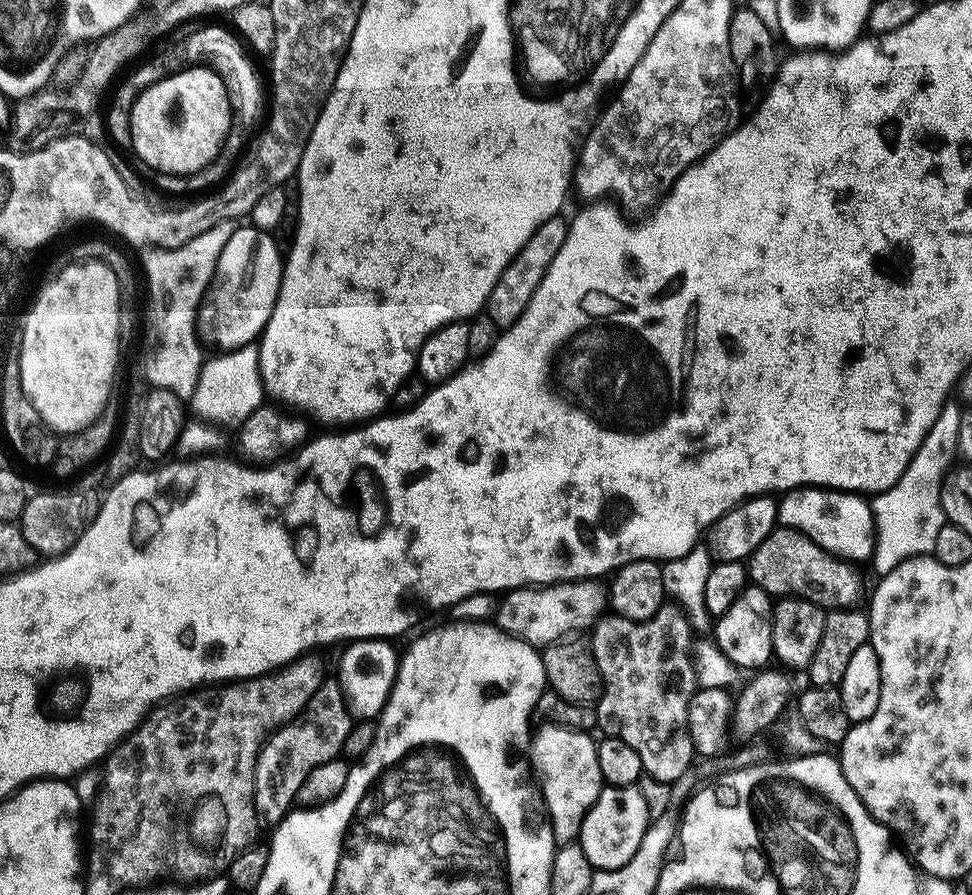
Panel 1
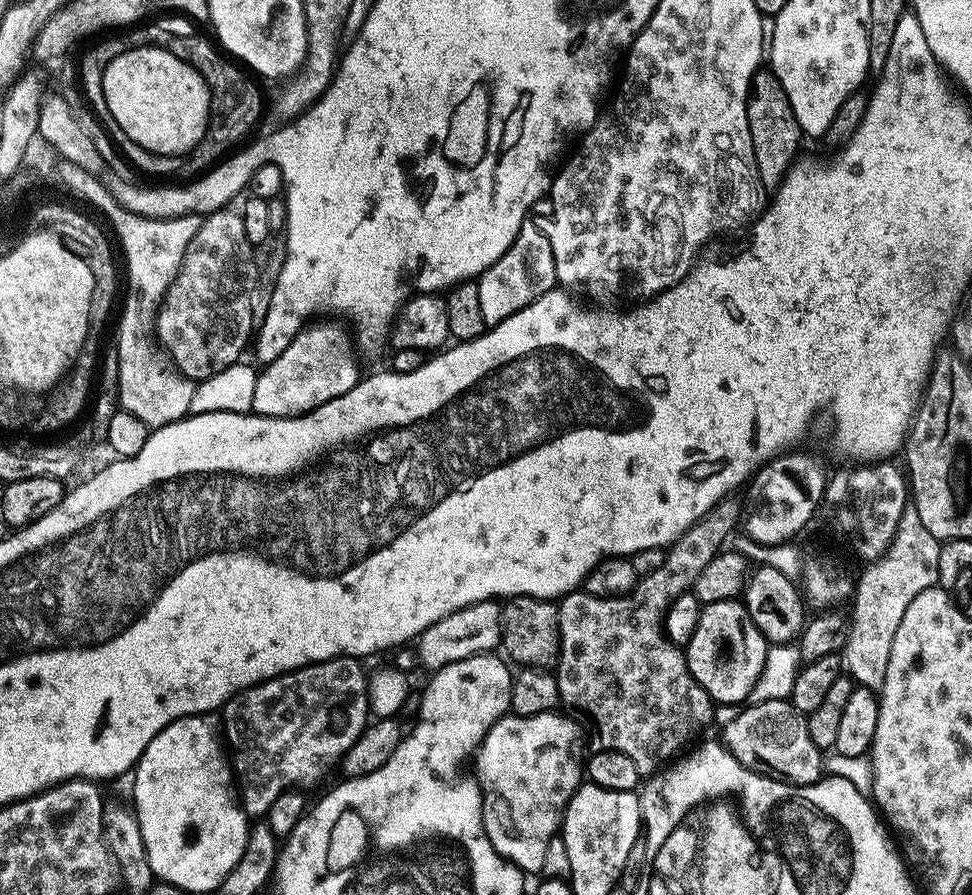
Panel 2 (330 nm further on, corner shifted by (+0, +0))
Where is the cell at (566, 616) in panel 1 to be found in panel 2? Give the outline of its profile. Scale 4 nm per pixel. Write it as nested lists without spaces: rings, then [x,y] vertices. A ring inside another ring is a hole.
[[[483,600],[477,604],[466,606],[462,610],[447,612],[441,620],[431,624],[420,633],[415,641],[416,656],[429,673],[434,674],[440,668],[450,666],[450,662],[458,662],[462,658],[491,653],[501,647],[500,643],[500,609],[496,600]]]

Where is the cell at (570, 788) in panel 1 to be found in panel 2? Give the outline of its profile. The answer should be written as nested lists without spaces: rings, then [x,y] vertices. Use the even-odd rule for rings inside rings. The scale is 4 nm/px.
[[[553,710],[533,716],[513,716],[501,718],[480,743],[474,753],[476,774],[474,781],[480,788],[484,829],[498,854],[516,865],[521,872],[543,873],[542,862],[546,858],[546,842],[554,838],[564,823],[564,811],[570,798],[582,783],[582,768],[572,757],[572,743],[576,740],[578,725],[575,720]]]

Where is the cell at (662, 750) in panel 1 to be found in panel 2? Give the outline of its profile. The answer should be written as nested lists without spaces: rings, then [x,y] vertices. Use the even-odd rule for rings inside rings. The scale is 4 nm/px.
[[[732,494],[725,496],[724,499],[717,502],[699,522],[694,526],[690,526],[690,530],[683,532],[667,549],[662,566],[658,566],[658,570],[654,570],[648,576],[639,577],[634,587],[632,587],[631,592],[627,592],[625,596],[595,596],[589,592],[577,590],[569,592],[567,596],[559,601],[558,607],[560,613],[558,614],[558,630],[560,631],[560,655],[556,657],[554,675],[558,682],[558,694],[560,695],[560,704],[562,705],[563,711],[567,713],[571,719],[575,720],[577,725],[584,727],[585,724],[585,726],[596,735],[597,745],[599,745],[600,748],[613,748],[619,752],[625,752],[630,758],[634,758],[634,762],[638,766],[641,777],[648,778],[661,771],[661,769],[681,751],[679,748],[682,747],[683,744],[689,743],[688,745],[691,745],[693,743],[691,740],[712,720],[712,707],[714,707],[714,701],[712,697],[709,696],[708,691],[692,676],[691,670],[688,669],[687,655],[685,655],[677,645],[669,643],[668,637],[664,635],[664,615],[668,613],[669,606],[671,606],[680,595],[684,592],[691,592],[694,582],[698,578],[698,574],[702,574],[702,570],[706,570],[708,563],[722,551],[725,545],[727,545],[724,543],[727,542],[728,535],[730,535],[735,528],[739,529],[741,527],[742,504],[741,501],[739,504],[739,502],[735,500],[736,498],[737,497]]]

